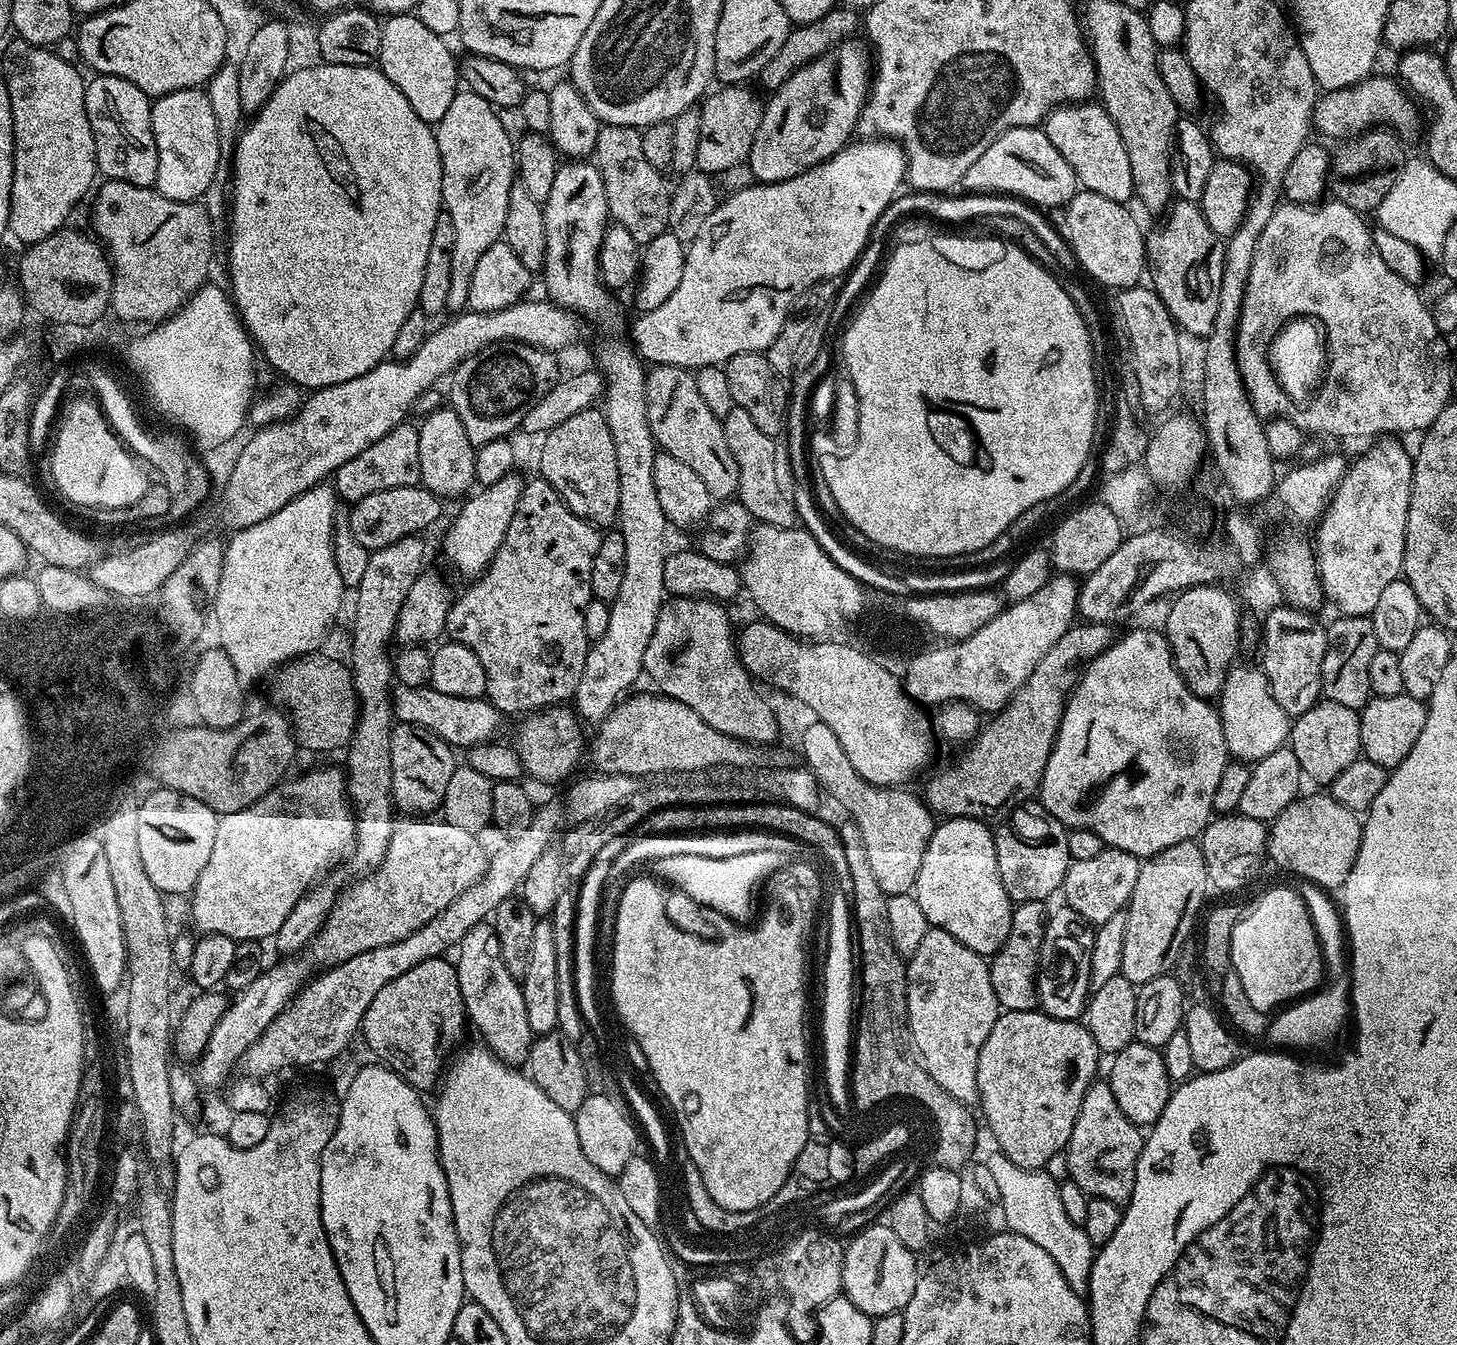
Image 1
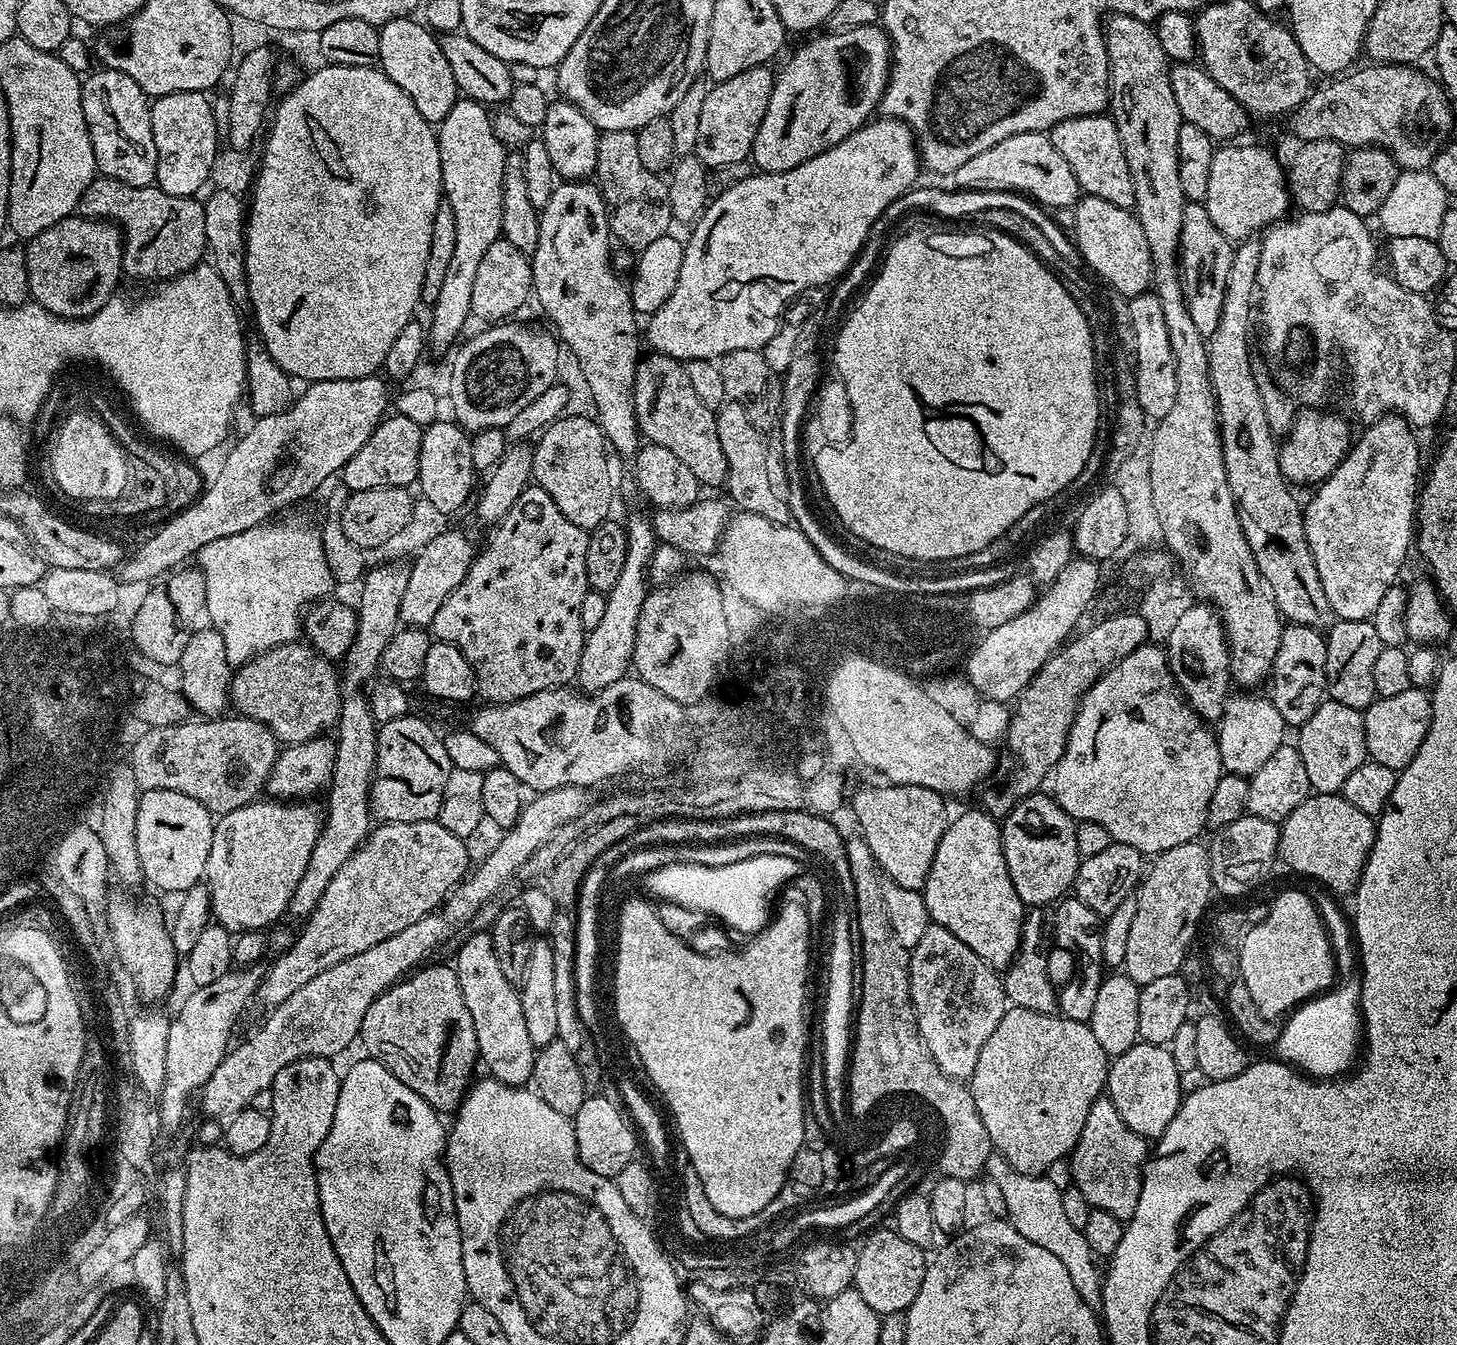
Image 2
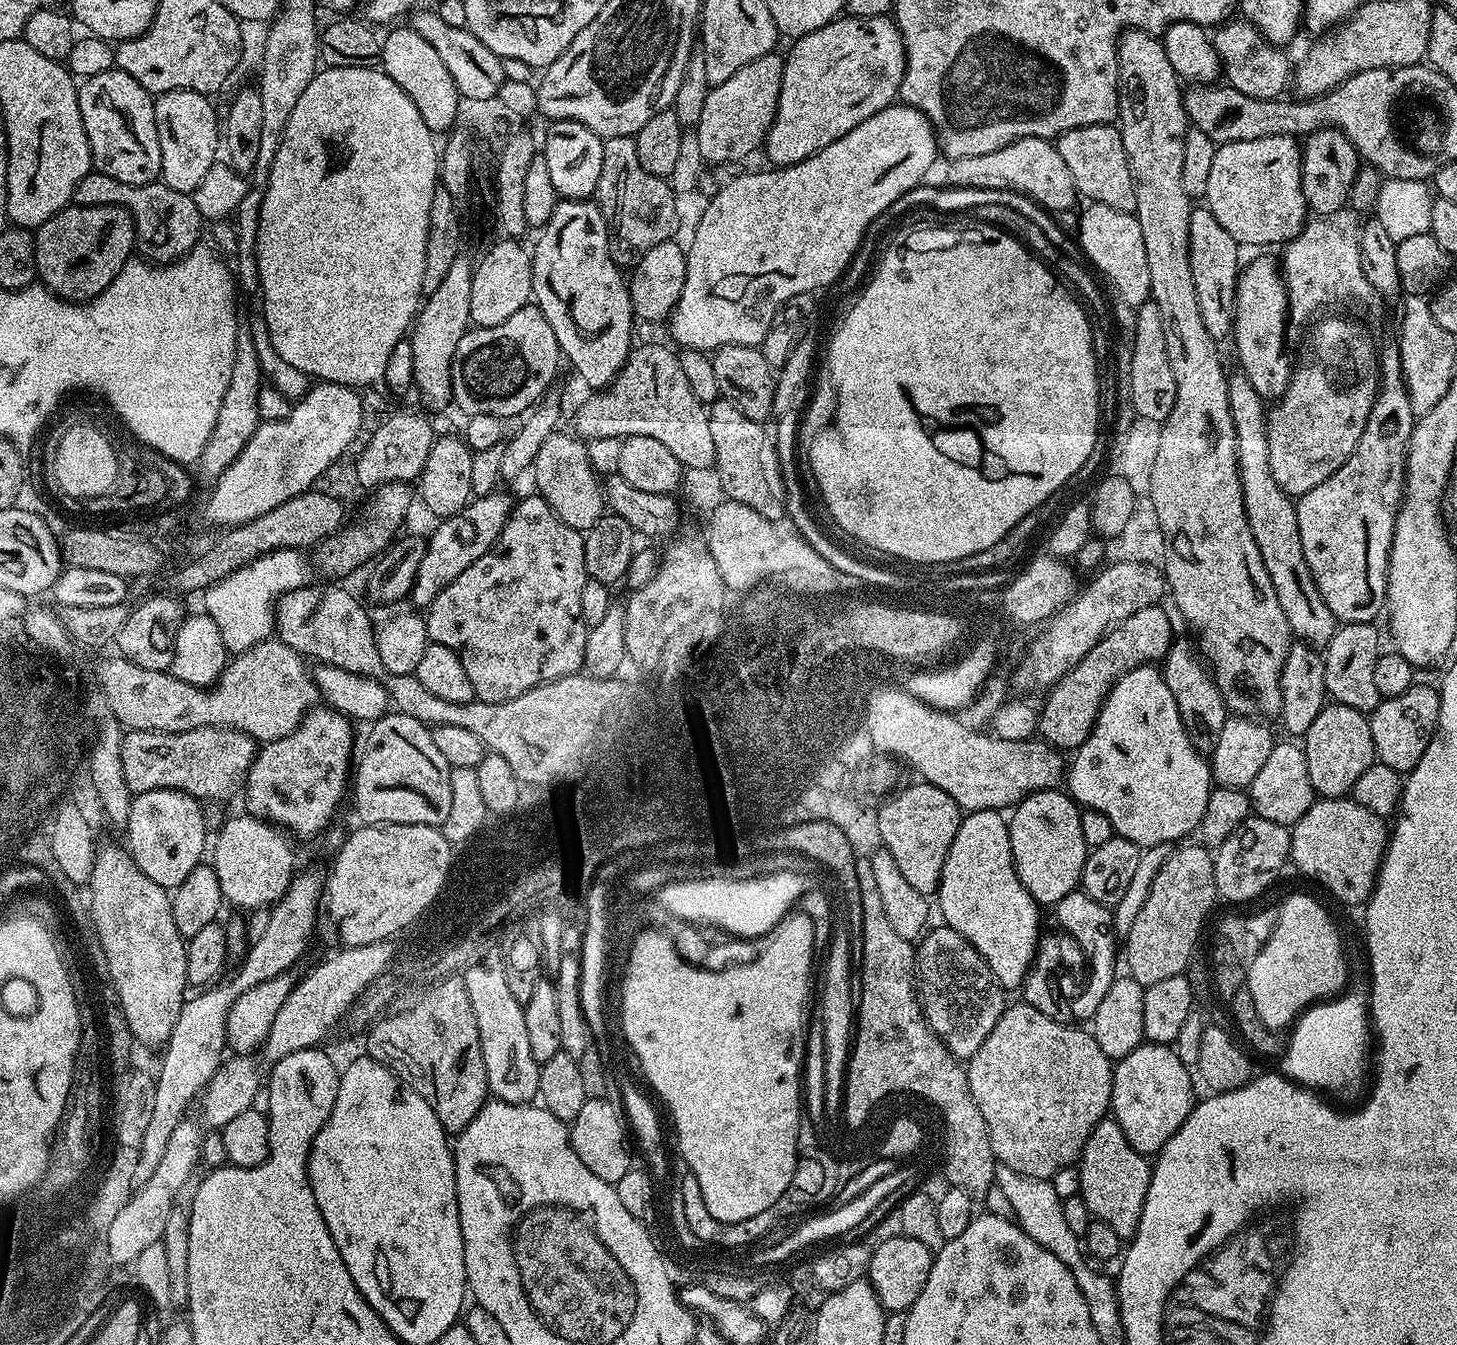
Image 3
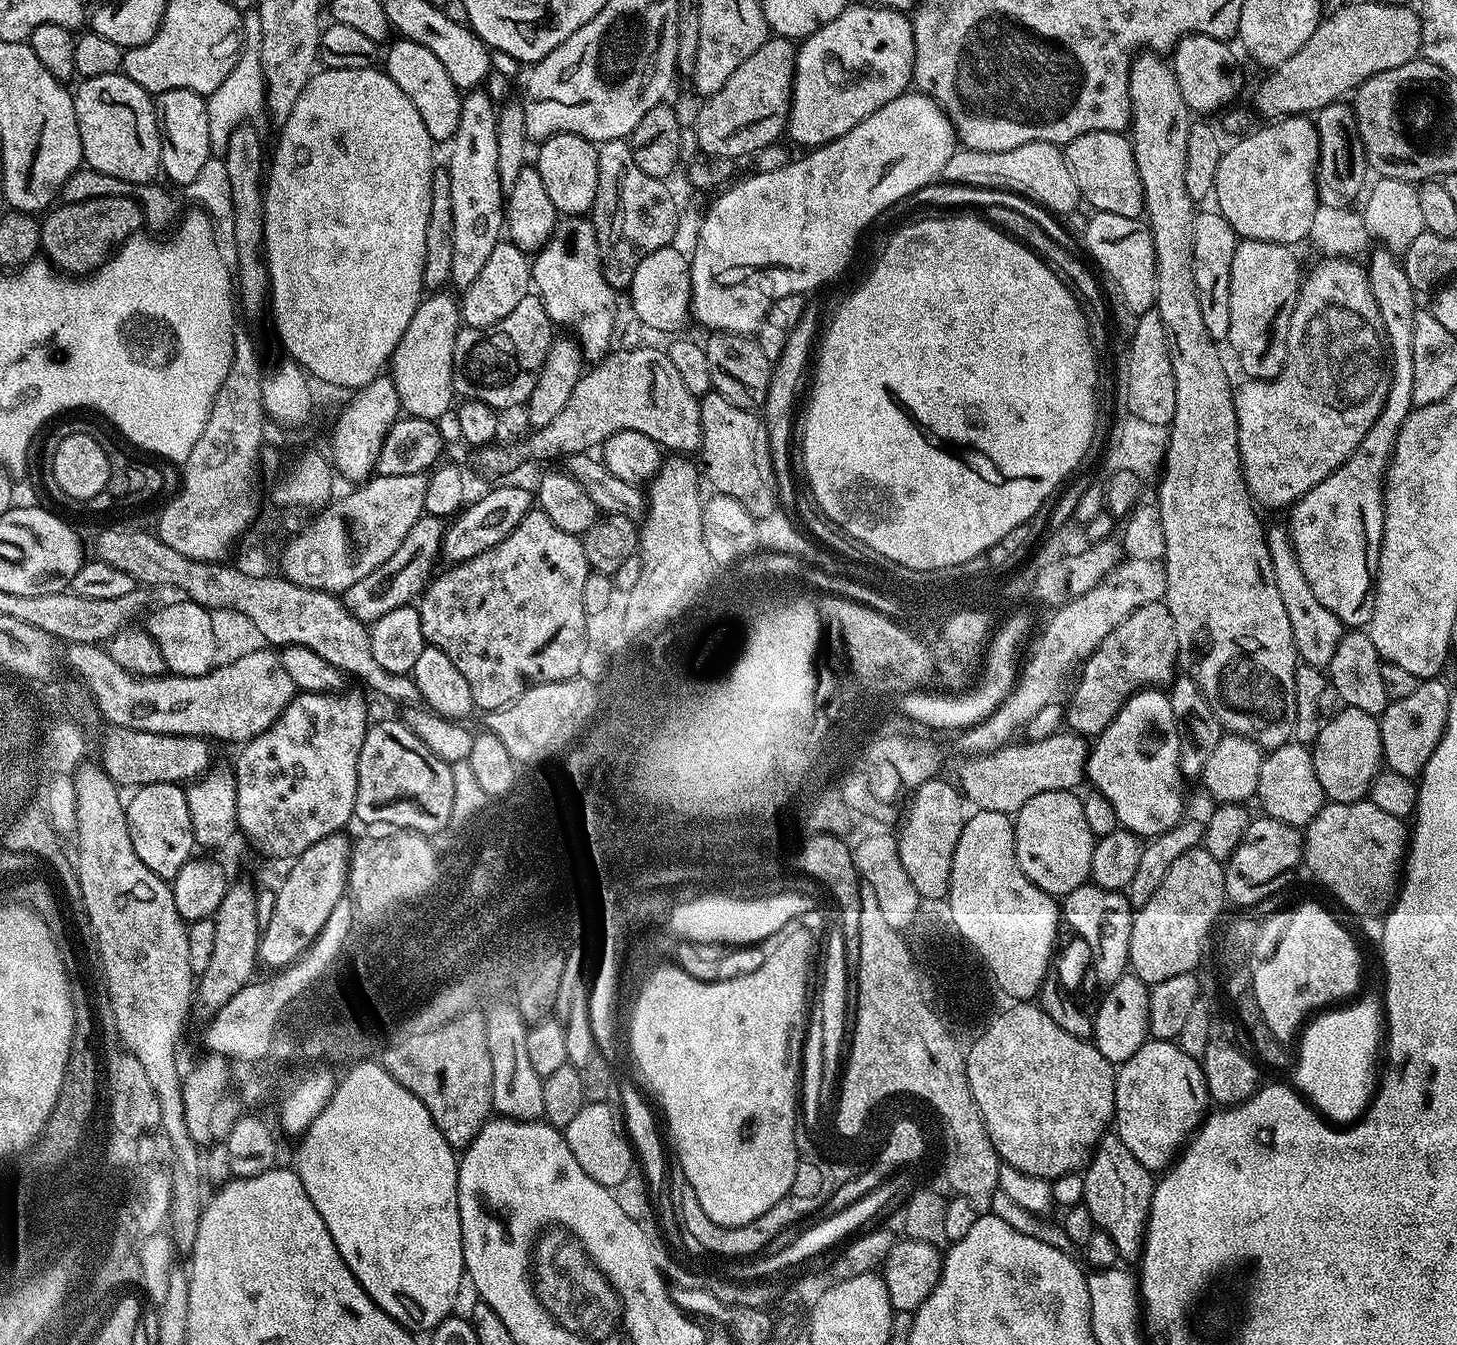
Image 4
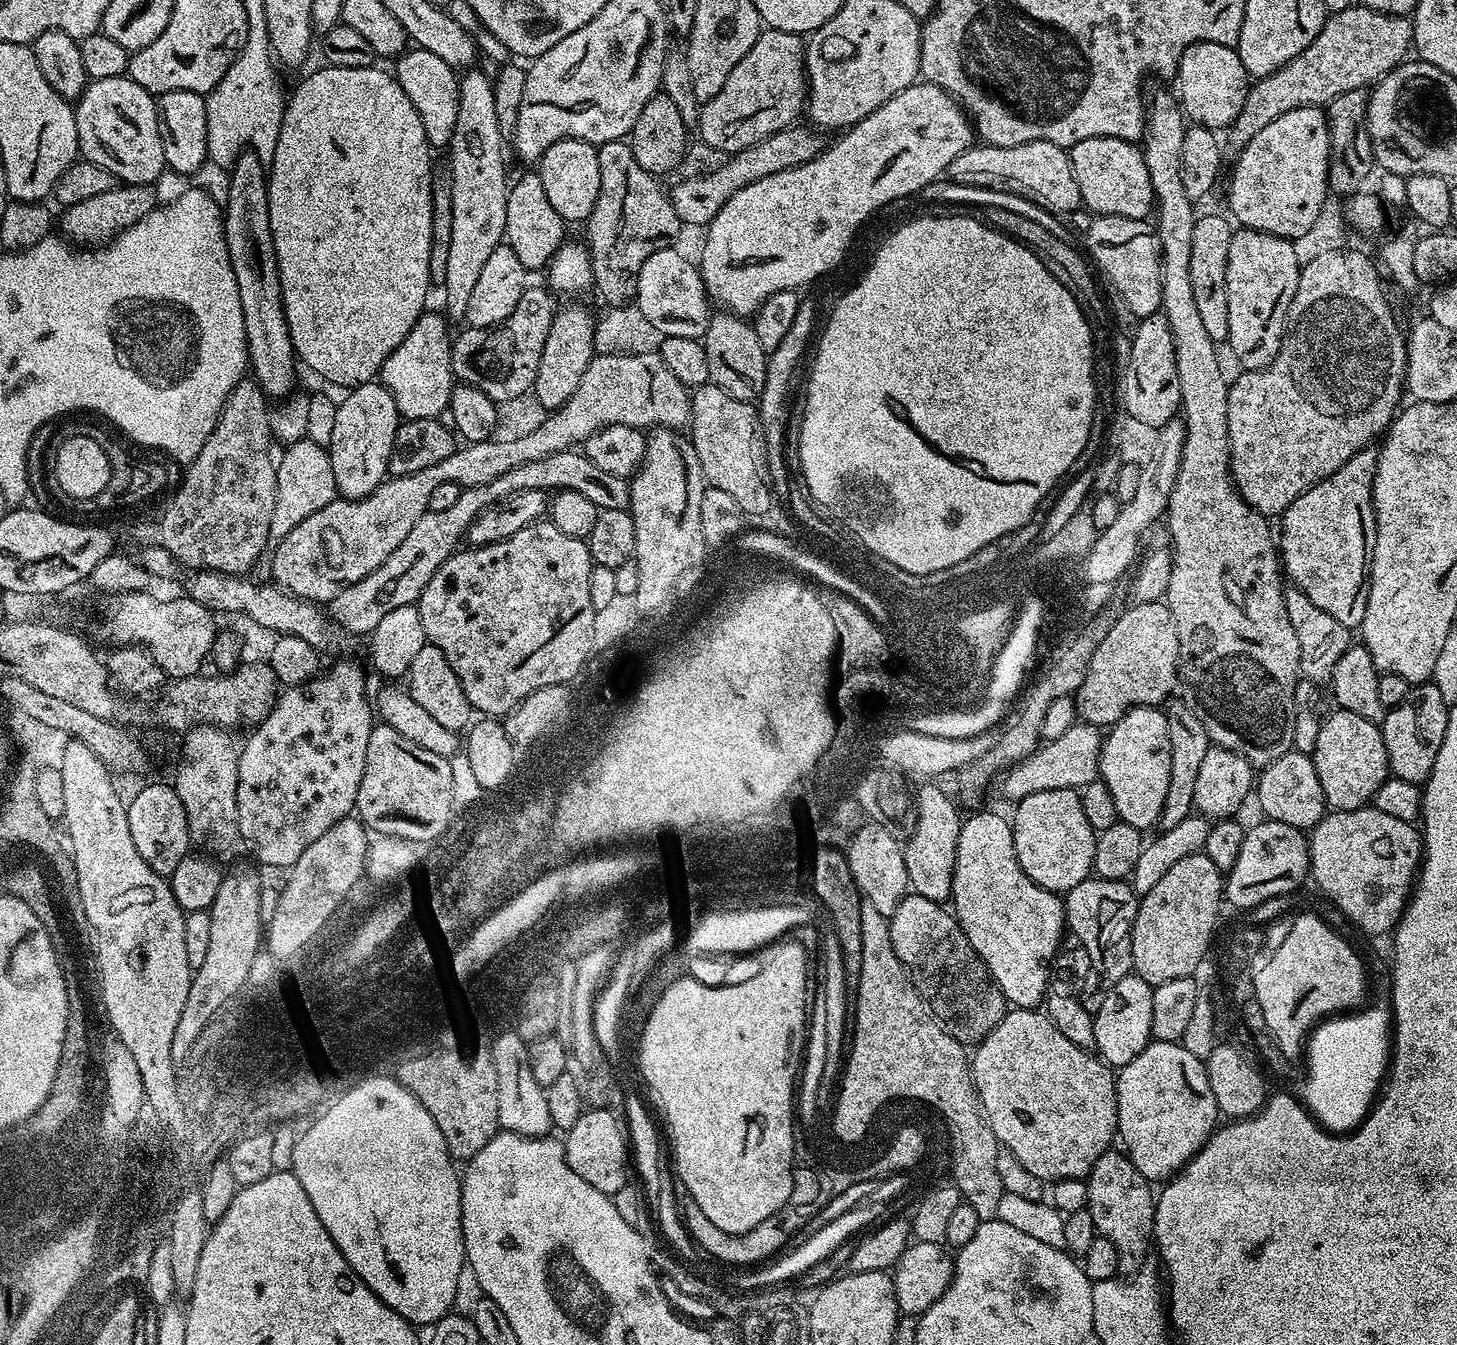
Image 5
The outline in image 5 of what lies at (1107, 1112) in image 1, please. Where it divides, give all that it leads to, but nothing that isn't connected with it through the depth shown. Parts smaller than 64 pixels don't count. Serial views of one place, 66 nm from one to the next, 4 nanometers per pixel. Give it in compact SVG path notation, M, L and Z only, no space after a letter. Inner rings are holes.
M1109 1150L1094 1162L1094 1170L1086 1177L1088 1181L1088 1207L1086 1211L1094 1218L1094 1226L1099 1236L1106 1238L1114 1250L1118 1250L1119 1275L1124 1278L1131 1278L1145 1267L1148 1260L1148 1251L1151 1253L1154 1248L1154 1222L1156 1221L1156 1196L1150 1181L1138 1170L1127 1158L1127 1155L1120 1150Z

